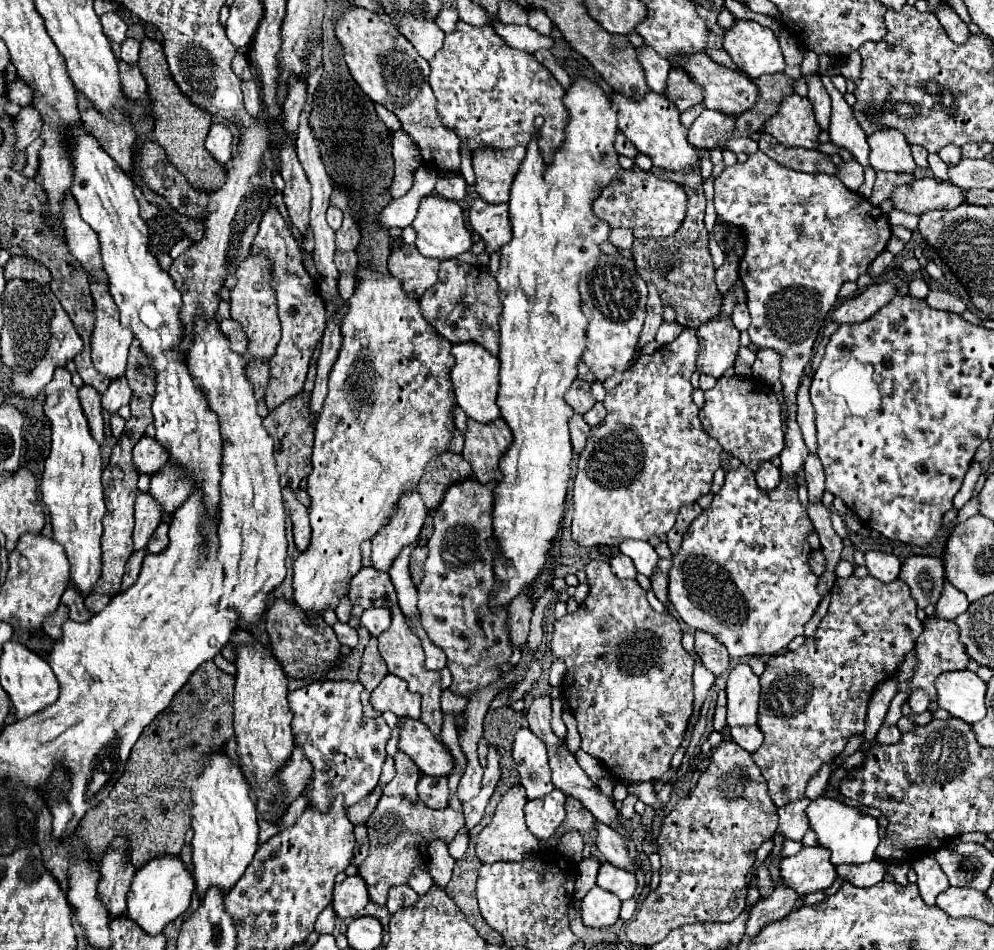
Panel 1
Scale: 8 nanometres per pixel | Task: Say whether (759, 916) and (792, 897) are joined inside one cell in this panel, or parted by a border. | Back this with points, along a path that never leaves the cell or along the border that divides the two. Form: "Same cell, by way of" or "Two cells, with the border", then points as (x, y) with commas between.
Same cell, by way of (775, 905)

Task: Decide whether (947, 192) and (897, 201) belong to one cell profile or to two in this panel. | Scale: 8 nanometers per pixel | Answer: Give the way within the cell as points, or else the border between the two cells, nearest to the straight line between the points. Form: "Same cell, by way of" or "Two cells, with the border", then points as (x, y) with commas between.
Same cell, by way of (935, 201)

